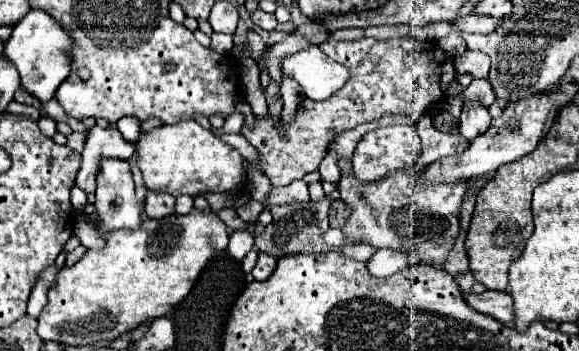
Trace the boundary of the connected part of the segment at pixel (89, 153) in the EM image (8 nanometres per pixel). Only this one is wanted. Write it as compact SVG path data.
M93 126L89 130L87 144L83 150L83 164L77 174L77 186L87 194L95 192L95 174L97 174L97 168L101 166L101 158L129 160L133 152L135 152L135 146L131 142L125 142L119 130Z

